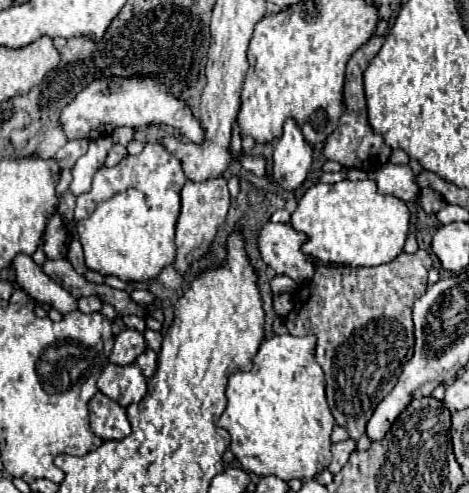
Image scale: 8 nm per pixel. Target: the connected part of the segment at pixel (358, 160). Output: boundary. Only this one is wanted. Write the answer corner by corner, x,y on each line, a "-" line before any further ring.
372,35
368,43
364,43
348,61
348,67
346,67
346,81
344,81
344,113
340,117
340,123
338,127
334,129
334,133
326,139
326,145
324,145
324,157
326,159
332,159
332,161
338,161
342,167
348,167
348,169
362,169
366,173
370,171
376,171
378,167
382,167
392,149
388,145
384,145
384,139
382,135
374,133
374,129
370,127
368,123
368,115
366,115
366,97
364,97
364,85
362,85
362,75
368,67
368,63
374,59
374,55
378,53
378,49
382,47
382,43
386,41
386,37
378,37
378,35

